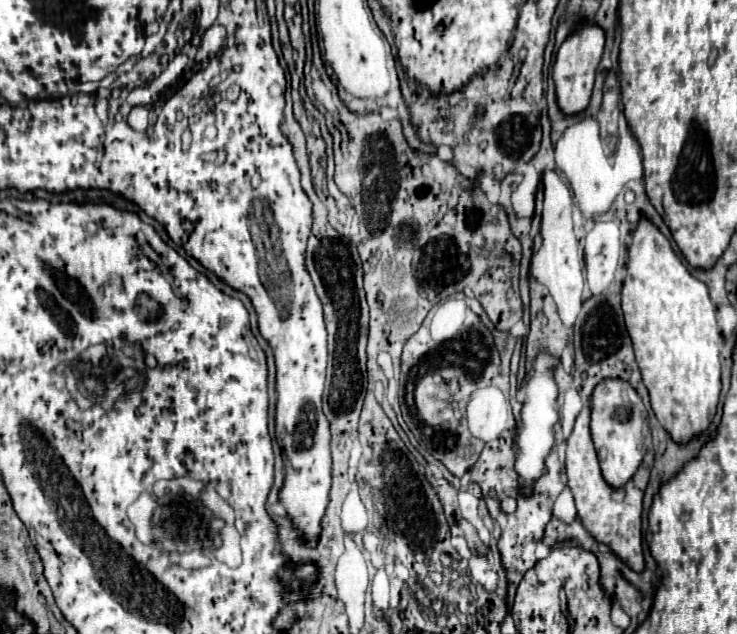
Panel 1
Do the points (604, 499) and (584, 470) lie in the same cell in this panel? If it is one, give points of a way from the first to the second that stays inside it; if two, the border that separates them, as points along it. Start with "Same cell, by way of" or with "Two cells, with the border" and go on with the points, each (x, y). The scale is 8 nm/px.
Same cell, by way of (592, 488)

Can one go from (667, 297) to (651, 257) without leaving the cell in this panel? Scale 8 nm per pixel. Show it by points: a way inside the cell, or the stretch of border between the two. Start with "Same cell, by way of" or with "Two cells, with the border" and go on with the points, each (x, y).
Same cell, by way of (652, 274)

